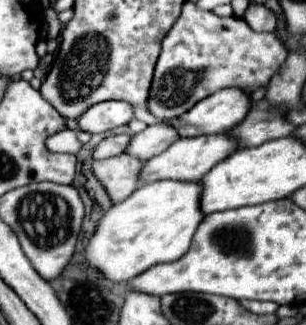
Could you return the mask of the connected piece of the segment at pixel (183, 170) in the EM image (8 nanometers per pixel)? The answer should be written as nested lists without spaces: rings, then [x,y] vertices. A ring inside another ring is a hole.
[[[202,135],[202,137],[190,137],[190,139],[178,139],[174,141],[164,153],[152,157],[146,161],[140,169],[140,185],[148,185],[152,181],[162,181],[162,179],[172,179],[172,181],[200,181],[216,161],[222,161],[228,157],[228,153],[236,151],[236,145],[228,135]]]

